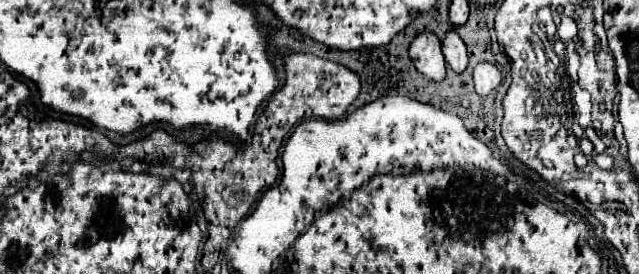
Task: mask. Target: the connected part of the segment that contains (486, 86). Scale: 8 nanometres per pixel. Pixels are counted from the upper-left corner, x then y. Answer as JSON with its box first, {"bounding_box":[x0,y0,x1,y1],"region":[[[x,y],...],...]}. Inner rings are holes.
{"bounding_box":[474,62,502,96],"region":[[[480,62],[474,68],[474,88],[480,96],[488,96],[502,80],[500,70],[492,62]]]}

